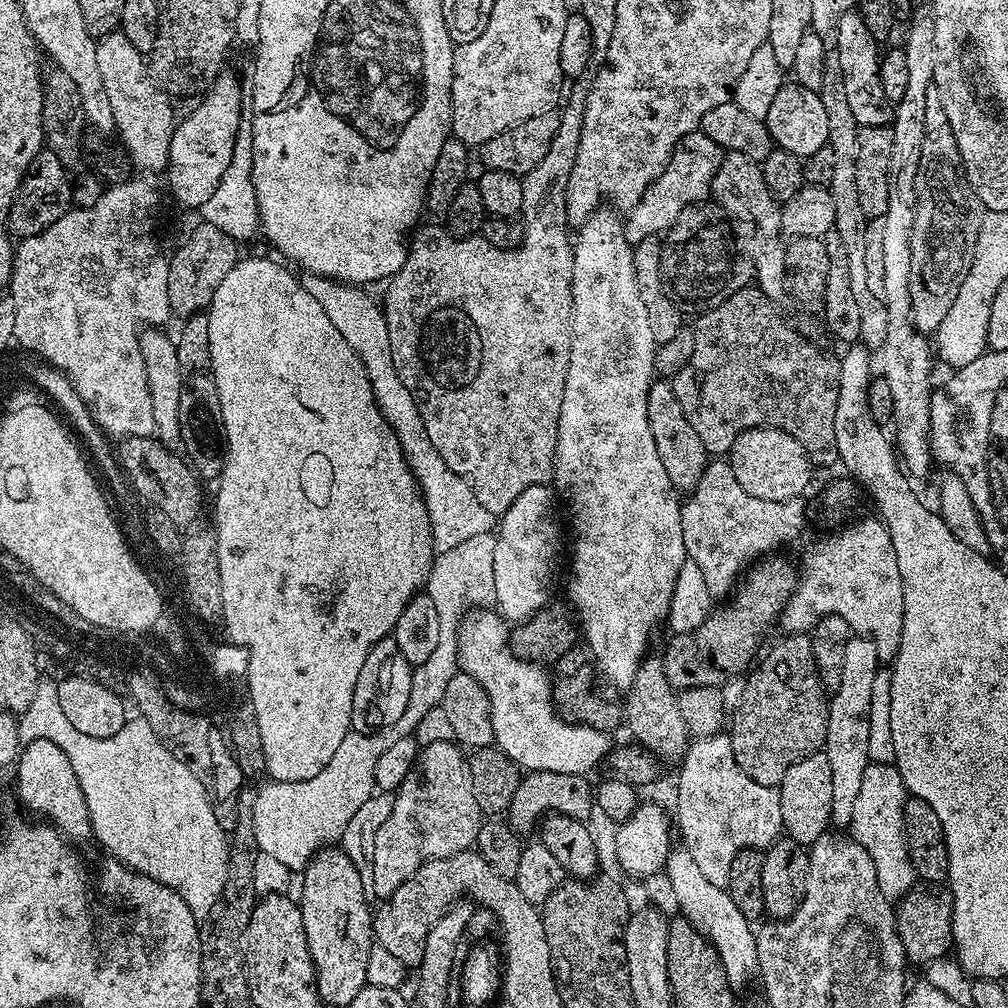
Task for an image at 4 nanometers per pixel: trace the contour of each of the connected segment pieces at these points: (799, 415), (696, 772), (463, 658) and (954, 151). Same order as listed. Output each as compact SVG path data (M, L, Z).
M749 286L730 294L726 302L708 312L699 313L691 329L694 354L690 354L690 362L670 380L674 398L678 398L686 422L694 426L694 434L698 434L702 446L713 457L720 458L731 452L738 434L747 428L777 428L800 443L813 465L835 465L838 442L834 442L834 410L838 407L839 359L823 352L802 333L795 332L776 308L779 307L760 287Z
M721 734L719 736L701 736L693 739L688 745L688 750L684 754L684 759L679 761L680 777L676 780L676 818L674 814L674 824L678 829L680 827L680 836L682 839L682 847L690 854L690 858L694 858L699 869L702 870L702 875L713 886L719 888L727 888L728 879L730 878L730 862L734 862L734 858L747 848L758 848L761 850L767 849L769 844L776 843L781 839L784 823L782 822L782 806L780 805L780 794L776 788L770 786L762 786L758 782L754 782L754 778L750 778L742 770L742 766L738 766L738 762L734 758L734 746L732 745L731 735Z
M478 608L469 611L461 619L458 625L458 668L470 678L474 678L478 686L482 686L488 699L495 747L501 748L521 769L528 772L557 772L584 776L599 762L600 752L607 750L609 733L599 732L582 722L573 722L561 715L554 707L549 673L544 673L547 671L539 664L531 664L529 660L520 660L512 655L510 628L499 611Z
M929 91L926 98L926 138L916 179L916 209L910 238L910 306L912 324L918 332L935 333L946 318L954 298L972 265L982 205L964 173L964 163L954 142L954 130L942 110L940 95Z

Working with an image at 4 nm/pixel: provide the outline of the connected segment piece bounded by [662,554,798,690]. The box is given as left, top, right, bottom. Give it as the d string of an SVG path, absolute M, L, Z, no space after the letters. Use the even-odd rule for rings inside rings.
M772 554L751 565L734 589L736 600L729 599L725 608L713 607L702 626L689 632L675 633L671 637L673 640L662 651L662 659L666 678L673 688L720 688L735 672L744 674L753 667L761 651L764 631L777 623L796 588L797 565L782 557Z

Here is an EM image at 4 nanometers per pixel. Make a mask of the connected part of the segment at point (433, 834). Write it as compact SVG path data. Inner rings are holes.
M451 739L448 740L436 740L425 748L423 745L410 774L406 774L394 793L390 818L379 827L378 834L374 837L373 872L370 875L370 892L373 897L387 898L426 862L467 852L476 843L482 813L472 793L472 784L468 781L468 761L465 753Z

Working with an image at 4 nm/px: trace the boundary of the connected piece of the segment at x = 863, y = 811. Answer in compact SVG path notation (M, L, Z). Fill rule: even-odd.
M868 763L862 774L858 798L854 801L850 835L858 841L862 850L866 850L866 854L870 854L874 874L878 877L878 890L882 890L882 894L893 902L900 901L918 882L912 859L908 857L908 839L904 833L905 799L904 779L895 763Z

